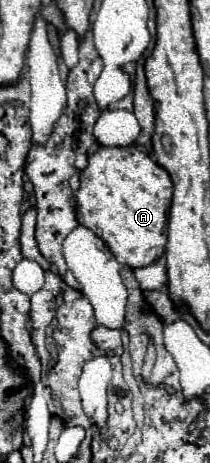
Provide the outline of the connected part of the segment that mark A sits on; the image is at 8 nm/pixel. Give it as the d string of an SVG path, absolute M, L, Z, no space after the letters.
M100 147L90 155L88 167L80 173L80 189L76 193L78 223L92 229L114 253L118 263L130 269L146 267L164 255L166 219L172 201L172 179L166 169L154 163L144 151L132 147Z

